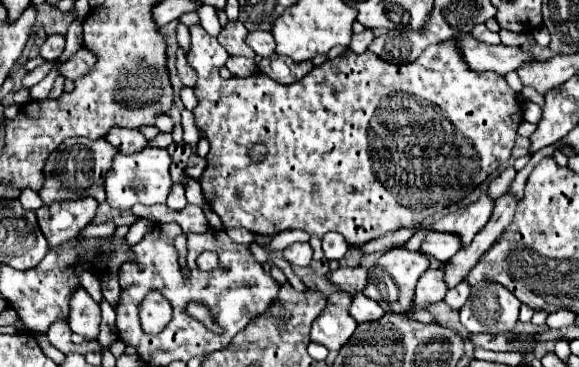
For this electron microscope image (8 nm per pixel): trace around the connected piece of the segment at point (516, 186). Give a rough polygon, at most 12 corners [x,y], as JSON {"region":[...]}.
{"region":[[562,144],[541,149],[531,157],[511,183],[510,193],[517,200],[523,198],[526,181],[535,165],[543,157],[553,155]]}

